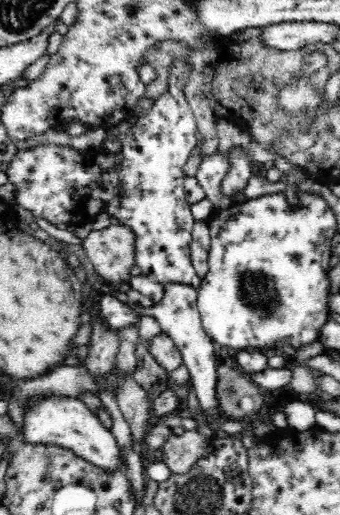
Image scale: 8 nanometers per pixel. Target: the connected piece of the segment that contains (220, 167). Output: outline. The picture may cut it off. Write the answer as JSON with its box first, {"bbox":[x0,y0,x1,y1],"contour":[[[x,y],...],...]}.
{"bbox":[195,154,233,210],"contour":[[[212,154],[202,158],[195,178],[205,191],[206,198],[212,202],[214,210],[226,210],[233,206],[232,199],[220,193],[220,185],[228,170],[231,169],[229,158],[224,154]]]}

